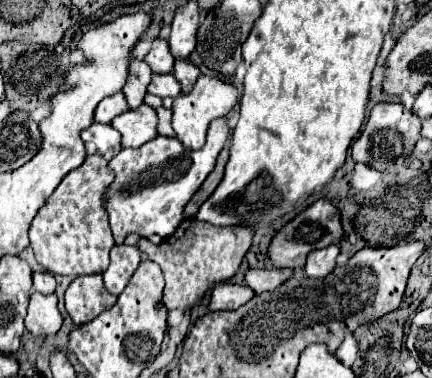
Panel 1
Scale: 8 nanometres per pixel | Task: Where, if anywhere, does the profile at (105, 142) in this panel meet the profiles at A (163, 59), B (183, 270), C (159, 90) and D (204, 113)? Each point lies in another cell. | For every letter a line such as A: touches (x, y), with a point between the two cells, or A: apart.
A: apart
B: apart
C: apart
D: apart

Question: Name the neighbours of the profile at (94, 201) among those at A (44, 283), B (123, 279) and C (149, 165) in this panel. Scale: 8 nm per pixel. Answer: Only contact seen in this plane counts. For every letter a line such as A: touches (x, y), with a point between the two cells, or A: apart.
A: touches (49, 272)
B: touches (109, 258)
C: touches (105, 201)

